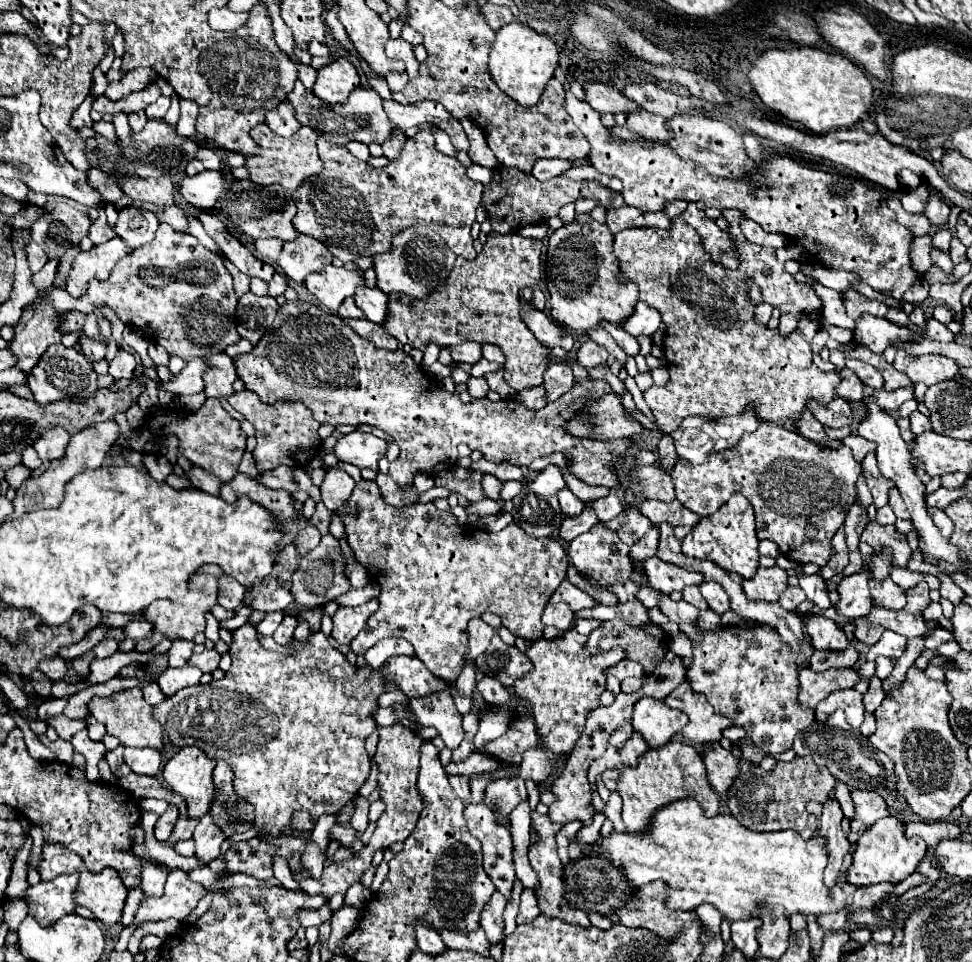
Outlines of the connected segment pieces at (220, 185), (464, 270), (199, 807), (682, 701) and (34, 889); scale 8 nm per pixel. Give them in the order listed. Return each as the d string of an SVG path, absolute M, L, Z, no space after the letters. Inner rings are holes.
M200 171L192 177L184 177L178 185L178 193L186 203L198 209L212 209L212 205L228 191L220 171Z
M488 235L488 241L484 243L484 249L476 255L476 259L468 261L464 257L456 257L456 263L446 279L436 291L432 291L424 299L416 299L404 293L390 293L388 295L388 319L382 325L388 335L398 339L402 345L410 345L412 349L424 349L428 343L436 343L440 347L458 345L464 341L476 341L476 343L492 343L498 345L506 357L504 363L504 379L514 391L528 389L530 385L542 385L544 373L550 365L550 349L544 347L534 339L534 335L524 327L520 317L520 289L538 285L540 281L540 251L542 241L540 239L526 239L516 235Z
M182 747L166 763L166 773L162 771L162 777L172 793L184 797L188 819L200 819L200 815L206 815L210 809L214 767L216 763L198 747Z
M688 681L680 683L672 695L668 695L668 699L664 699L670 707L676 707L684 713L688 713L688 741L692 743L710 743L710 741L720 741L722 739L722 731L732 727L732 719L720 715L714 711L714 707L708 703L708 699L704 699L702 693L692 691L692 687L688 687Z
M62 874L52 881L40 881L26 889L28 915L34 917L42 927L56 923L62 915L74 913L72 891L79 881L78 874Z

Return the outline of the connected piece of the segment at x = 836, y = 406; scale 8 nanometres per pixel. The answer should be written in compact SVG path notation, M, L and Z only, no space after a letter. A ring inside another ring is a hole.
M834 397L828 405L818 403L816 399L810 399L806 407L808 407L808 411L812 411L812 415L822 425L838 429L838 427L846 427L852 423L852 409L850 409L848 401L844 401L840 397Z

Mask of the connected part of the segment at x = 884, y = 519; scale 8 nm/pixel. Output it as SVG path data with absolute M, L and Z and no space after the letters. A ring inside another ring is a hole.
M884 505L882 509L878 509L876 523L880 523L880 525L894 525L894 521L896 521L896 517L894 517L890 505Z

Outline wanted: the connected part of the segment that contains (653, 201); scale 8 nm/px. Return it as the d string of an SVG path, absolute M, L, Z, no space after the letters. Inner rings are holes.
M568 89L564 107L590 143L590 165L594 165L600 173L622 181L622 197L626 205L642 211L660 211L664 209L664 201L684 199L704 201L706 207L716 209L740 209L764 231L788 235L804 245L812 257L830 263L834 269L858 273L872 289L890 293L898 301L918 281L918 273L910 261L910 231L896 223L896 215L888 209L886 199L858 179L824 173L808 165L800 165L786 155L768 151L760 169L768 175L768 179L772 179L772 187L764 189L764 179L760 179L760 183L732 183L730 179L706 173L696 163L682 161L678 153L666 145L632 143L612 137L602 125L600 113L586 101L576 99ZM820 251L830 255L814 255Z

